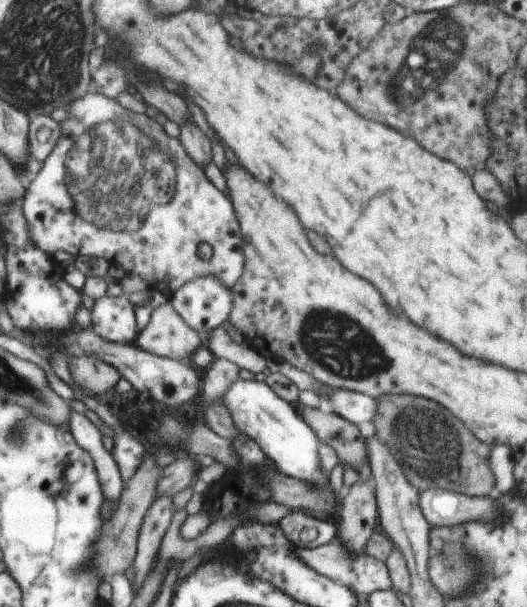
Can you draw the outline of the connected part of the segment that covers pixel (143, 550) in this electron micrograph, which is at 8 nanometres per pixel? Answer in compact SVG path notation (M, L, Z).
M159 497L153 500L147 513L143 515L136 537L136 553L132 560L133 569L135 569L133 585L137 587L137 590L155 566L159 543L161 543L165 530L169 527L174 512L171 499L172 497Z

